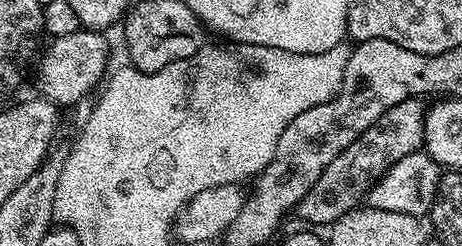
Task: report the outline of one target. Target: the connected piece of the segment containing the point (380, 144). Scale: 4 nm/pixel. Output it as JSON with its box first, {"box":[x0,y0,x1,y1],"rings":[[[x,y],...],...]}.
{"box":[296,98,427,226],"rings":[[[418,98],[400,102],[392,106],[392,110],[380,114],[380,118],[376,118],[376,122],[368,126],[368,130],[364,130],[364,134],[360,134],[360,138],[356,138],[348,150],[344,150],[344,154],[336,154],[336,158],[328,162],[320,178],[316,178],[304,199],[298,203],[296,215],[306,223],[303,225],[333,226],[340,218],[344,218],[344,214],[353,212],[365,201],[370,187],[390,167],[400,162],[400,158],[408,158],[408,154],[419,151],[424,144],[427,109],[427,105]]]}

